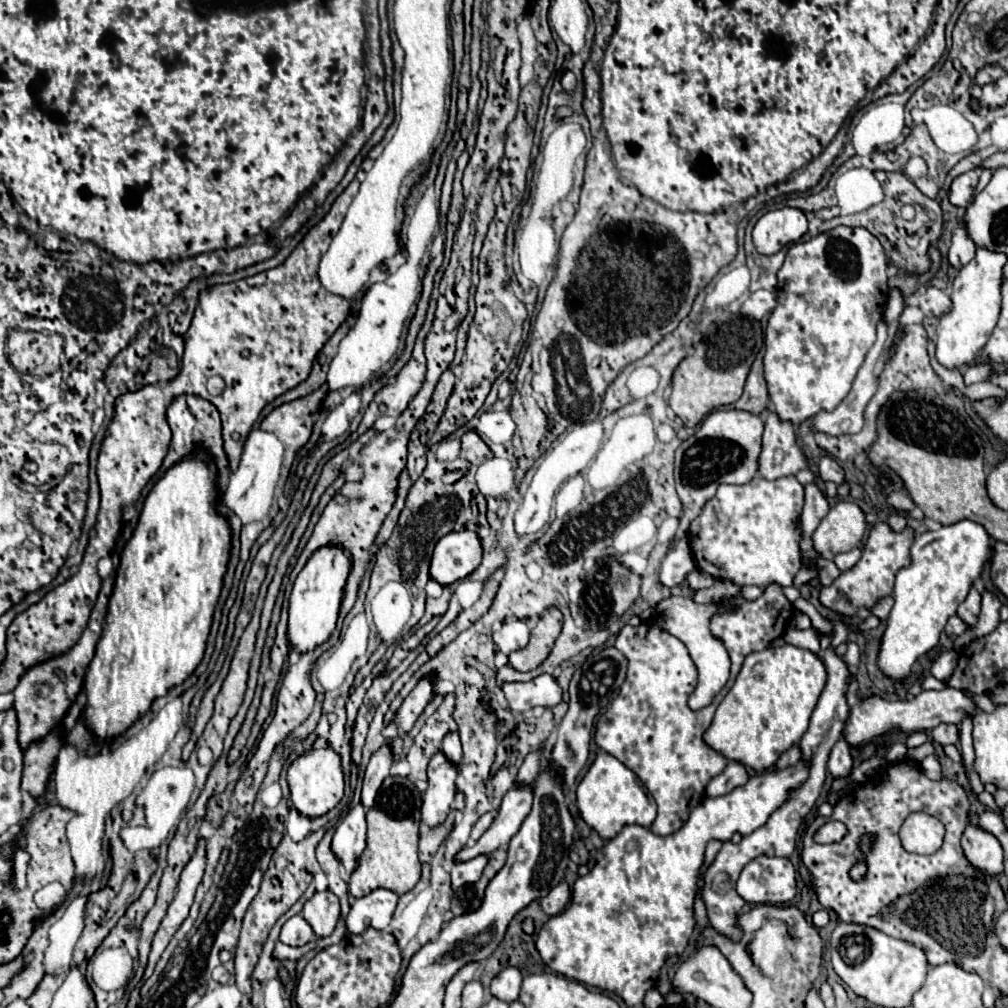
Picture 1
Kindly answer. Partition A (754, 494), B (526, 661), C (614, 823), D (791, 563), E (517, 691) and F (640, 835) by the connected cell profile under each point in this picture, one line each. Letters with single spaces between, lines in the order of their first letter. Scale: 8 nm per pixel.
A D
B
C
E
F

